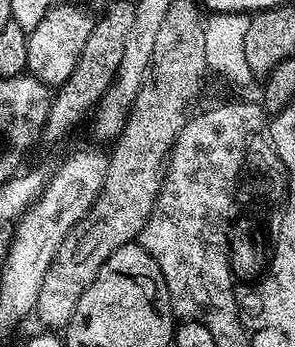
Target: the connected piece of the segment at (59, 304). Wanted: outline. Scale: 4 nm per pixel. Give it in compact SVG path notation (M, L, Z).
M199 16L195 20L166 20L163 18L163 22L159 26L159 34L155 34L155 50L153 51L153 57L149 63L149 70L147 78L141 83L141 89L137 95L136 100L131 105L131 111L125 125L121 127L121 131L116 133L115 141L117 145L114 146L113 152L108 153L109 165L107 166L107 178L103 182L103 190L99 194L99 198L93 203L93 208L80 220L73 232L67 238L63 238L63 246L59 246L59 250L55 254L55 258L51 262L51 266L47 270L46 276L43 278L43 286L39 286L39 298L37 299L37 306L35 309L35 316L38 316L42 320L44 327L49 330L63 330L71 322L71 314L75 314L75 306L79 306L79 298L83 298L83 290L87 290L87 286L91 286L91 282L95 282L95 274L99 274L99 270L103 266L103 262L107 262L107 258L111 258L111 254L115 254L115 250L119 250L119 246L124 244L134 243L140 237L143 226L149 220L151 210L155 206L157 196L161 193L161 182L163 179L163 173L167 167L167 161L169 153L172 152L175 142L179 138L179 134L183 130L187 117L190 115L191 109L189 107L193 104L193 99L201 92L201 79L207 75L207 67L205 64L206 55L206 39L205 34L206 21Z

